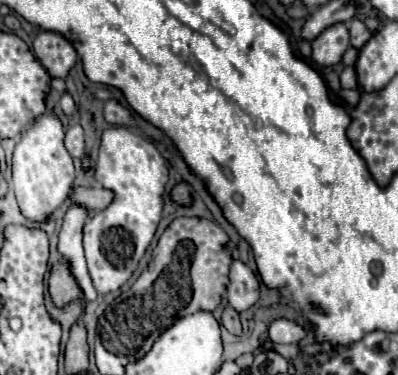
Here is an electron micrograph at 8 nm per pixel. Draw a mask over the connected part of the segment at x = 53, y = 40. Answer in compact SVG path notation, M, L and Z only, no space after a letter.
M42 31L34 39L34 55L40 59L40 63L48 69L52 77L62 79L68 75L68 71L74 67L78 59L74 47L66 39L50 31Z

